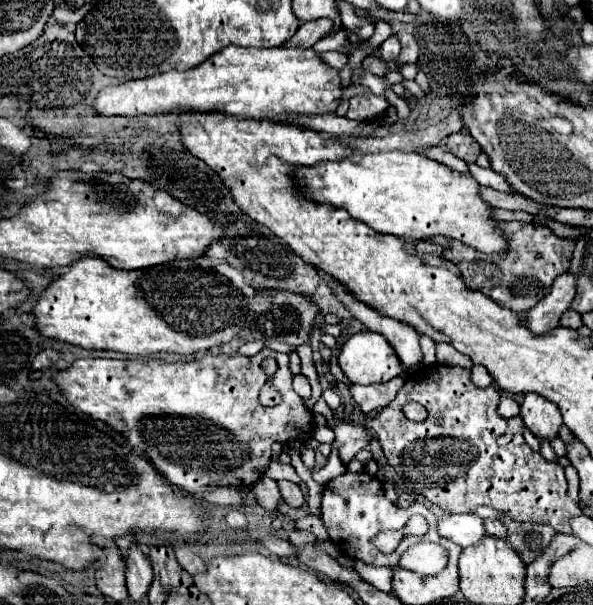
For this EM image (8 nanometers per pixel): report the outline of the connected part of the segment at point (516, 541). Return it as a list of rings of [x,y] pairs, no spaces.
[[[500,516],[500,522],[506,526],[506,542],[522,556],[526,564],[530,564],[542,548],[548,546],[548,540],[554,536],[554,530],[546,524],[530,524],[530,522],[516,522],[508,516]]]

